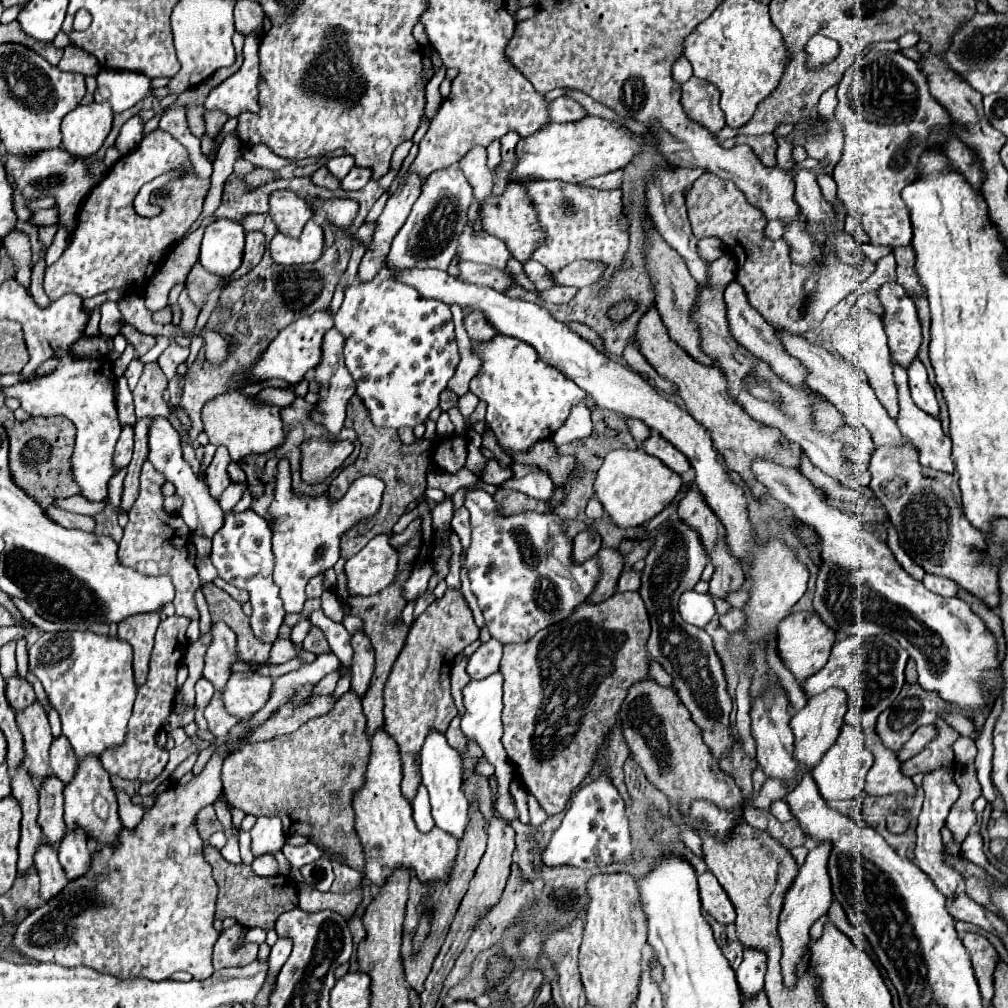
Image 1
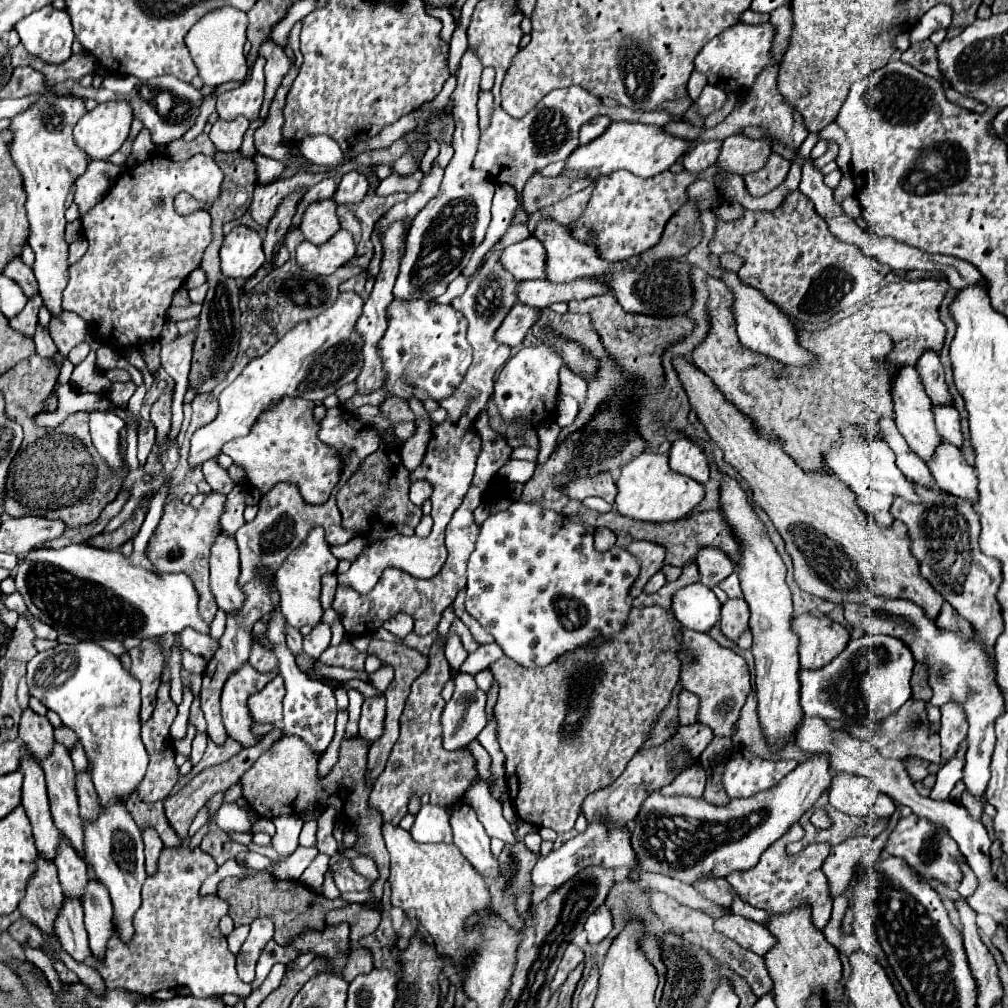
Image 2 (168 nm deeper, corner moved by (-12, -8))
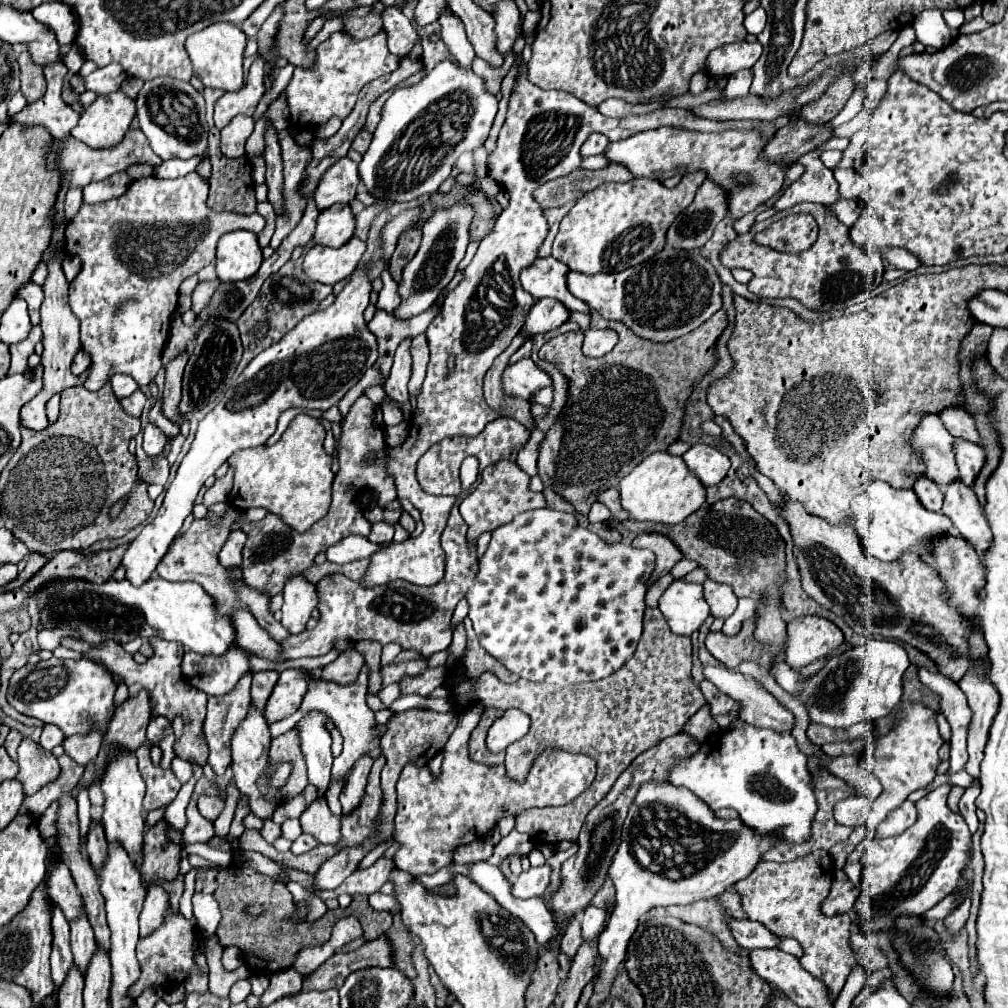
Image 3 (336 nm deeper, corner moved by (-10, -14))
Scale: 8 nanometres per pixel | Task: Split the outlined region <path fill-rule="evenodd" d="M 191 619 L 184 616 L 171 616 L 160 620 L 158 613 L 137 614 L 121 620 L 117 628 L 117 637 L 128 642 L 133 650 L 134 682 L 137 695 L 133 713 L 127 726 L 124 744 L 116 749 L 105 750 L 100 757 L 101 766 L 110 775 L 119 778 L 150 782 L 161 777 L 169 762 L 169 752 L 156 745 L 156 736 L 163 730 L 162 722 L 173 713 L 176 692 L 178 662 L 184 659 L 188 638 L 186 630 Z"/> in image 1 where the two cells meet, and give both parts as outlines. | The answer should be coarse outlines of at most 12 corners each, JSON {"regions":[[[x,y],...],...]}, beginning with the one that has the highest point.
{"regions":[[[158,613],[130,616],[117,637],[133,650],[134,682],[146,683],[160,621]],[[191,619],[160,621],[124,744],[99,759],[144,783],[166,769],[156,745],[173,713]]]}

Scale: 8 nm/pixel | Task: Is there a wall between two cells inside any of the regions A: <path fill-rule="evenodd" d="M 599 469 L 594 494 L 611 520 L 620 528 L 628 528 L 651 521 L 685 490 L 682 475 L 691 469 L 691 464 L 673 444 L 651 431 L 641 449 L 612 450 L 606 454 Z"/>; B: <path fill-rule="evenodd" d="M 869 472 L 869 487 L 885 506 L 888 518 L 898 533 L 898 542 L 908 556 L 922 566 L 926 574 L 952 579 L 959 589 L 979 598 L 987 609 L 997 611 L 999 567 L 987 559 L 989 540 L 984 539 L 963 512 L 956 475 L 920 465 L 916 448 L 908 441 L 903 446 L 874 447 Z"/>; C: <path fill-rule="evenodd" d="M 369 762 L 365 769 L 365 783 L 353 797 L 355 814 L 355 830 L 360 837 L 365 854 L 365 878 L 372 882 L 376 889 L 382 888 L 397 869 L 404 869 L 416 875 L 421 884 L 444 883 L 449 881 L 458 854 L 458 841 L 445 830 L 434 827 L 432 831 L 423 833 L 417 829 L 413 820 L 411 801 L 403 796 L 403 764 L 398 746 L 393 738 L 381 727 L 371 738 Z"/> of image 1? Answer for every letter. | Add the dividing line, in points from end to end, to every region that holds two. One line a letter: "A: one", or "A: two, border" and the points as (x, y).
A: two, border (642, 448), (662, 462), (681, 476)
B: one
C: one

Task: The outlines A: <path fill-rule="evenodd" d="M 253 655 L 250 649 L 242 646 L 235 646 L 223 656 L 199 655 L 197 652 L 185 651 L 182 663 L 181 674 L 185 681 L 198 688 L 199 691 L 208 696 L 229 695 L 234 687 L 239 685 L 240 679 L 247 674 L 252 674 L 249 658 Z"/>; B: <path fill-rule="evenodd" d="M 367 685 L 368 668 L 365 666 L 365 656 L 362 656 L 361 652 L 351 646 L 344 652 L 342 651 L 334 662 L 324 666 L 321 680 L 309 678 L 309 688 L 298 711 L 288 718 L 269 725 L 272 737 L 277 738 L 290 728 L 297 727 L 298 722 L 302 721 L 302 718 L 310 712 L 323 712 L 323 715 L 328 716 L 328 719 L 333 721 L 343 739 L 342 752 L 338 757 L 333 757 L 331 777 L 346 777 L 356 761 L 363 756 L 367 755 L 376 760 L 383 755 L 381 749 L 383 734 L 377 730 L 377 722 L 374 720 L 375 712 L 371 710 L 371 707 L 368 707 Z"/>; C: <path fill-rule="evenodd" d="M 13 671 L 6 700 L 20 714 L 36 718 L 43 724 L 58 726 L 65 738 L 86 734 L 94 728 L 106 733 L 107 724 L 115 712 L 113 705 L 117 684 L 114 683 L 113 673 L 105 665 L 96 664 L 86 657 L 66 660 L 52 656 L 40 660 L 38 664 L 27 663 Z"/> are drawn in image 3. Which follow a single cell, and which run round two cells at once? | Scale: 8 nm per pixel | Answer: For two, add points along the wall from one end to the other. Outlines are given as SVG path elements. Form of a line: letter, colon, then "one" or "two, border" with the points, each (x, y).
A: one
B: two, border (364, 665), (355, 680), (344, 686), (321, 679)
C: one

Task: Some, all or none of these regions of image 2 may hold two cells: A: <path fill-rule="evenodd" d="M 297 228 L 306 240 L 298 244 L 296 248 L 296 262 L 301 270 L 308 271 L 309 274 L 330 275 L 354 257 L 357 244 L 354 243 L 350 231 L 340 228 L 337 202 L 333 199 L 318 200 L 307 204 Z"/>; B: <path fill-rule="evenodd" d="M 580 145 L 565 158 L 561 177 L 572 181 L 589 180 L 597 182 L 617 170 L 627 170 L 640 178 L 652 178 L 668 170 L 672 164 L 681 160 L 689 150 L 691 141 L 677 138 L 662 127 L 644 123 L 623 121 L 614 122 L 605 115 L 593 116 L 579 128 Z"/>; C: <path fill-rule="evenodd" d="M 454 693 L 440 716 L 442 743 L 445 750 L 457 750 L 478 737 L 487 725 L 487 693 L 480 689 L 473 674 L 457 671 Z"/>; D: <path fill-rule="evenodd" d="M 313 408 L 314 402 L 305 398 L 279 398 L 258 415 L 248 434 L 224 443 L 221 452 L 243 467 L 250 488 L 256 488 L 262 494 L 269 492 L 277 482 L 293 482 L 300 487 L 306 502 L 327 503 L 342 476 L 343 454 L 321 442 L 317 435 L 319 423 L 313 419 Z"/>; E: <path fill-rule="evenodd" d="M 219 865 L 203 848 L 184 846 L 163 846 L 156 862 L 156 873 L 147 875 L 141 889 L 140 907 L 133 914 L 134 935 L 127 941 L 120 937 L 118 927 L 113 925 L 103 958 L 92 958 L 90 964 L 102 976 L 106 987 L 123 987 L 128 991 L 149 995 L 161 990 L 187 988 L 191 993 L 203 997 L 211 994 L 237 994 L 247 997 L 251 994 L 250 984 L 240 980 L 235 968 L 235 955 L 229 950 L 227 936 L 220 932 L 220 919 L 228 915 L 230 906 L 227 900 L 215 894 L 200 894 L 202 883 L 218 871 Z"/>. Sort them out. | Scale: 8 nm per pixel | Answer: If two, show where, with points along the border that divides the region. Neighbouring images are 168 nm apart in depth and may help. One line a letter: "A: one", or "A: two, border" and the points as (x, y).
A: two, border (341, 229), (322, 243), (314, 244), (306, 241)
B: two, border (611, 121), (598, 137), (580, 144)
C: one
D: one
E: one

